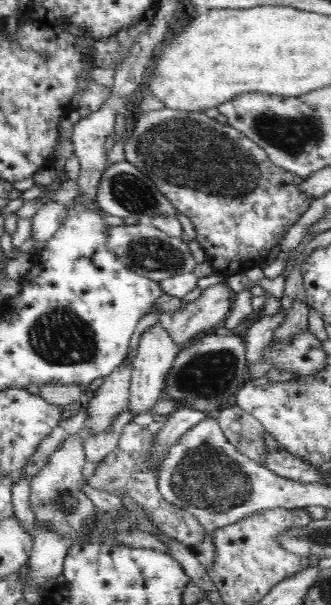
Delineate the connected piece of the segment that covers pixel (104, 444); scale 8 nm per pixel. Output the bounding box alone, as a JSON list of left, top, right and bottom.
[82,410,134,464]

